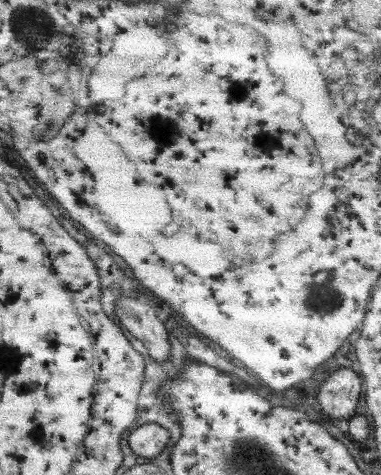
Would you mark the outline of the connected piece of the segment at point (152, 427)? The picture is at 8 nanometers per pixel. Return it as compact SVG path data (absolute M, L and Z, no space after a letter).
M148 423L139 426L129 437L129 446L144 458L160 455L170 443L170 430L159 423Z

